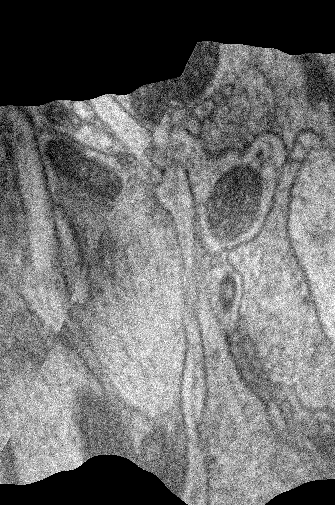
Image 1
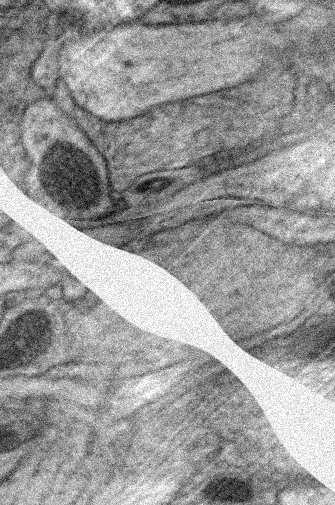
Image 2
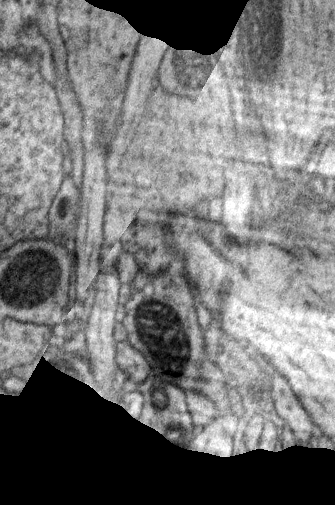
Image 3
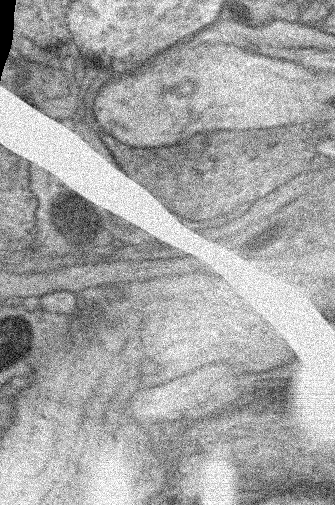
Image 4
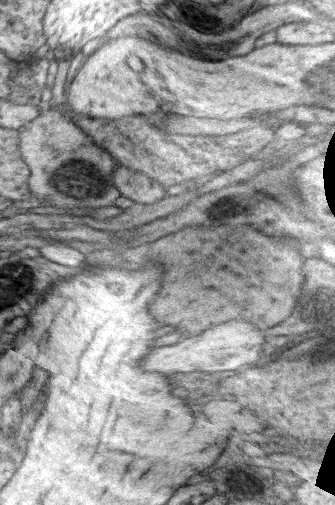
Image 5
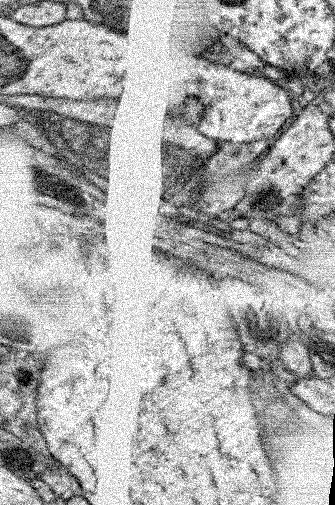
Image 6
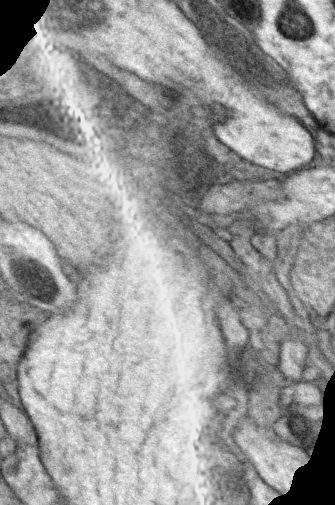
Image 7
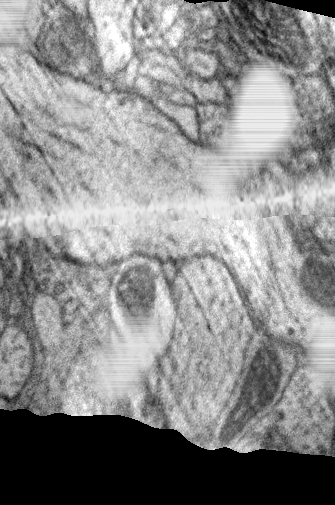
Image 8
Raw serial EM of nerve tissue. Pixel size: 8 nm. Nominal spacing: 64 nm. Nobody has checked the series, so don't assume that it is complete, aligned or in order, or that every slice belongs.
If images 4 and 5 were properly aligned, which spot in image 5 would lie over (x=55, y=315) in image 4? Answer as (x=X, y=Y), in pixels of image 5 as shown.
(x=58, y=264)

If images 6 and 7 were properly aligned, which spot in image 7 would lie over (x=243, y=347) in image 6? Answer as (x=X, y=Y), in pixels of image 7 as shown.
(x=219, y=385)

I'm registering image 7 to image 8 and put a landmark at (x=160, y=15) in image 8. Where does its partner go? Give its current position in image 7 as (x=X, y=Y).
(x=304, y=419)

